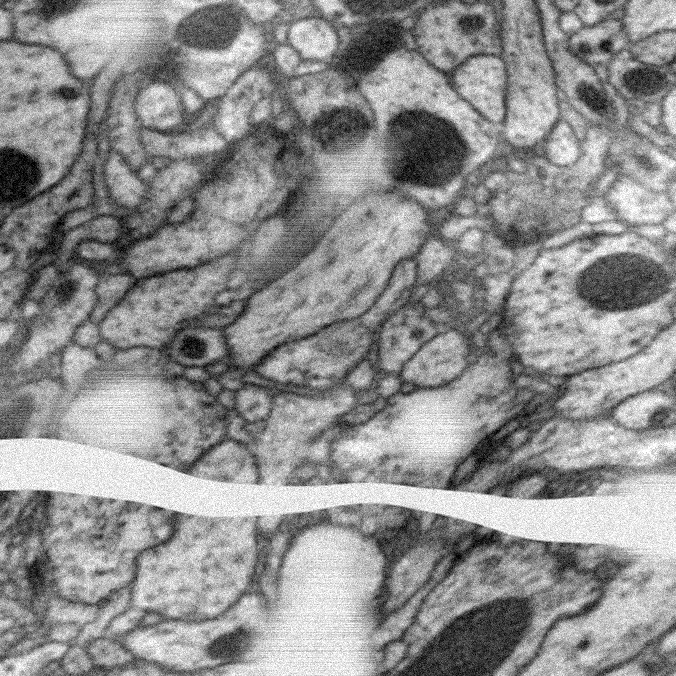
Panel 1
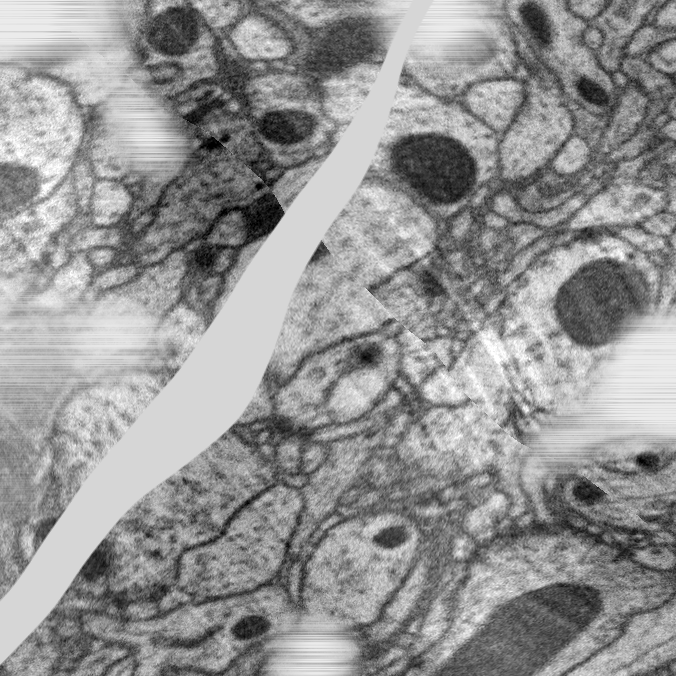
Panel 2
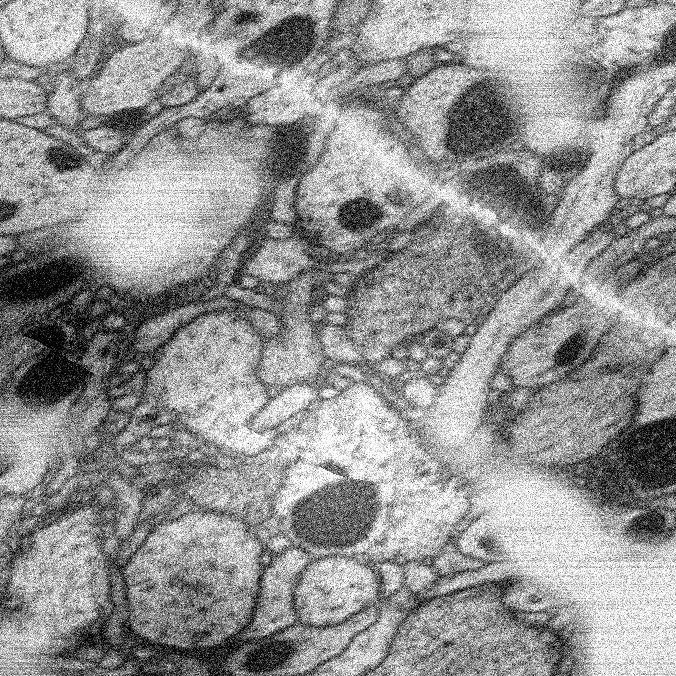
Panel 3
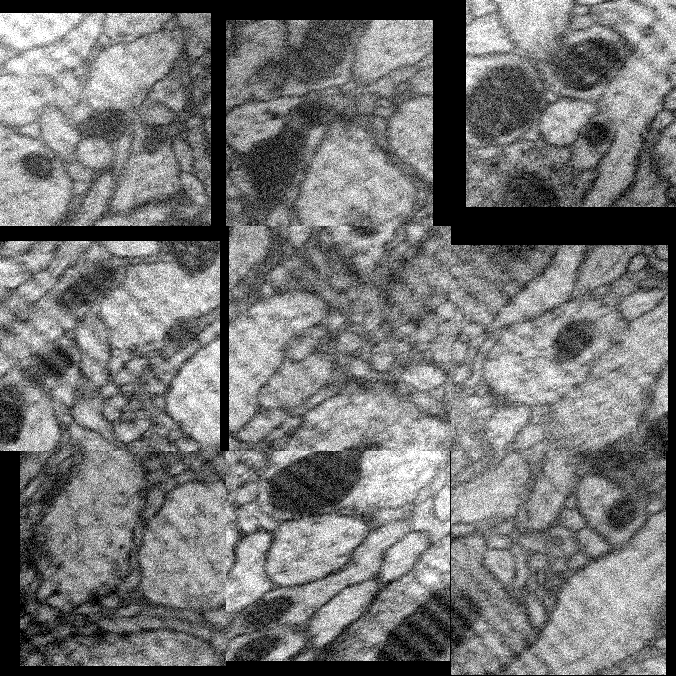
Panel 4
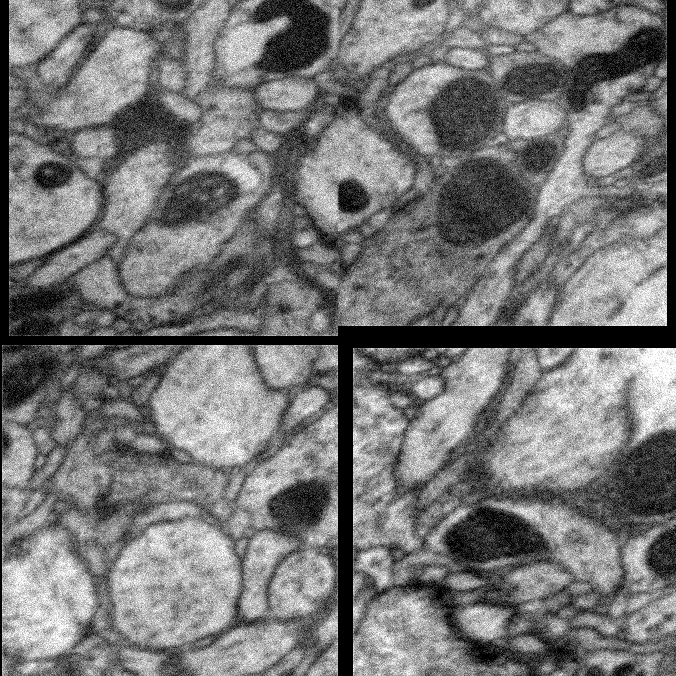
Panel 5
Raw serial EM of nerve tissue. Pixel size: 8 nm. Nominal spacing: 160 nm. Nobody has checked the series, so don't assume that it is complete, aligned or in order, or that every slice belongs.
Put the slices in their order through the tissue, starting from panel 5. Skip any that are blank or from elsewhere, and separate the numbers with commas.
5, 3, 4, 1, 2

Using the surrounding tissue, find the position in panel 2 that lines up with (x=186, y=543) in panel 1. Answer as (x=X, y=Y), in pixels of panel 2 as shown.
(x=223, y=543)

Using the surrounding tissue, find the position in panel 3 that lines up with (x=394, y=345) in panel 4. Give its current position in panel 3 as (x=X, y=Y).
(x=387, y=349)

